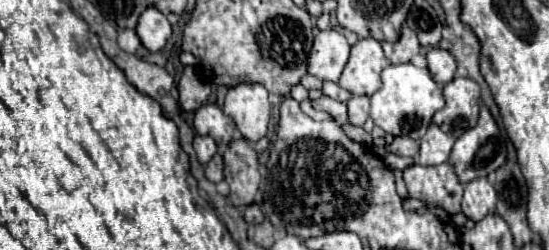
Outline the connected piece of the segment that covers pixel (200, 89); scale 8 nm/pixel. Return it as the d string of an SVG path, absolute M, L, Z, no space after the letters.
M186 66L178 80L178 104L184 112L196 112L206 104L210 94L210 84L198 78L194 66Z

